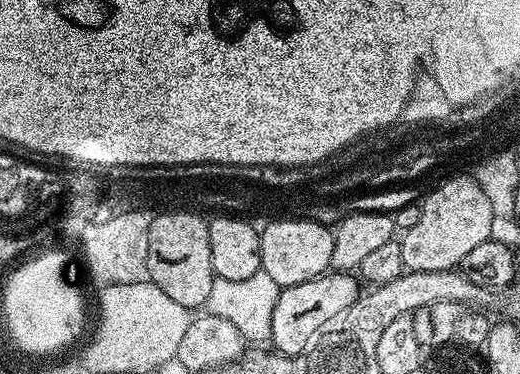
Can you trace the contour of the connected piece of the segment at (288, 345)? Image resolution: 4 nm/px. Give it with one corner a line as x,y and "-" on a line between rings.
333,271
315,277
311,281
303,281
299,285
282,287
269,334
272,346
283,355
302,355
309,342
321,332
323,325
327,325
327,321
339,317
339,313
355,305
359,297
357,283
359,284
359,279
356,274

